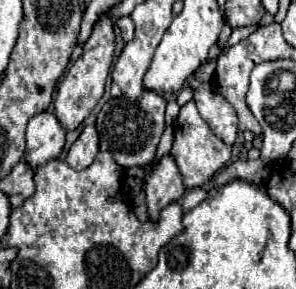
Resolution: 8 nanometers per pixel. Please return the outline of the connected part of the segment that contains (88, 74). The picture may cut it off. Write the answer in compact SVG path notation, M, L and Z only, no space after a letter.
M101 16L97 20L83 50L85 52L79 56L79 60L65 74L63 82L57 88L57 96L55 96L55 116L65 130L75 130L91 114L91 110L103 96L105 80L109 76L109 66L111 66L113 52L115 52L115 32L113 32L113 22L109 18Z

